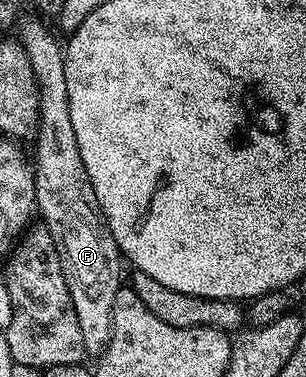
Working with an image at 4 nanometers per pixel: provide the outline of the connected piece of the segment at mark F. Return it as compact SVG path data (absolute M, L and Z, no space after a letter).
M40 17L25 18L18 23L17 40L23 45L25 56L29 56L29 64L33 64L33 76L37 80L39 89L39 124L33 135L35 205L38 216L40 214L43 217L40 218L42 225L46 226L47 231L53 236L53 244L59 253L61 272L65 272L65 284L69 288L69 300L73 300L73 312L77 312L77 324L81 328L83 349L88 355L98 356L106 350L111 339L113 300L117 300L117 292L121 288L122 282L119 281L123 278L125 262L119 253L117 240L113 240L106 222L103 221L103 213L99 211L97 196L89 180L89 172L85 172L85 164L81 160L81 148L77 148L77 132L73 132L73 120L69 120L69 92L67 91L64 47L47 31Z

